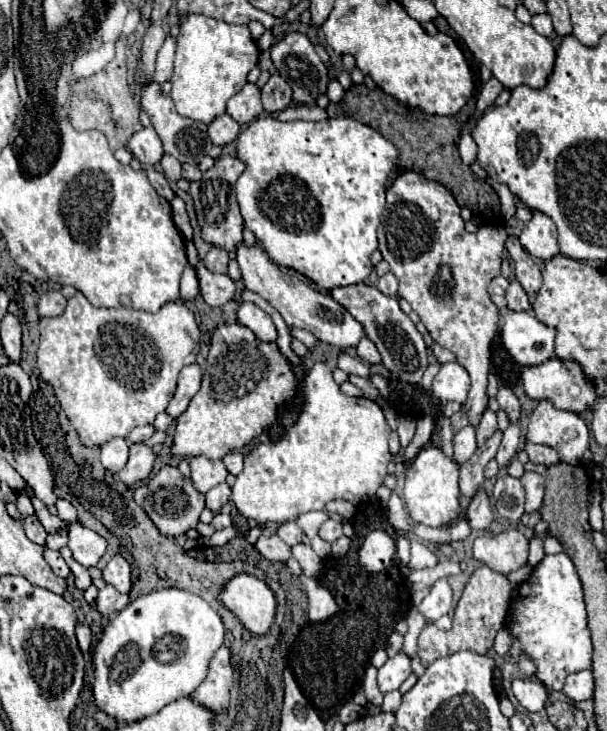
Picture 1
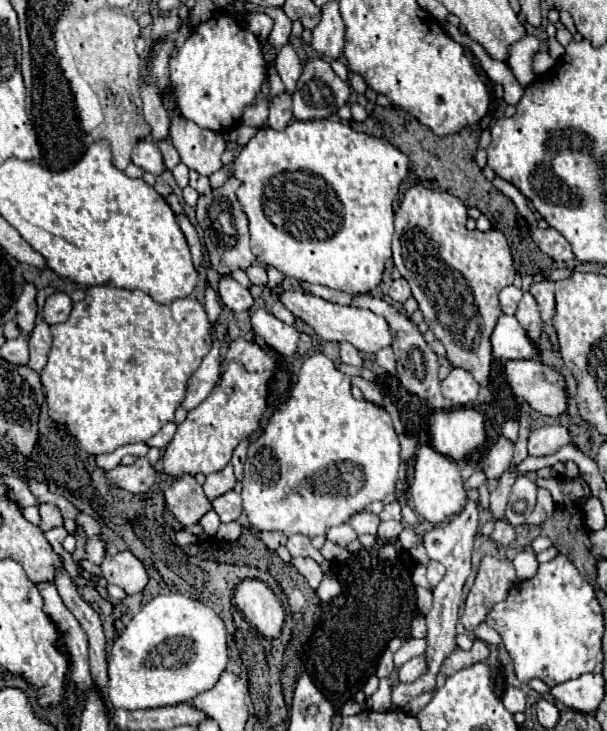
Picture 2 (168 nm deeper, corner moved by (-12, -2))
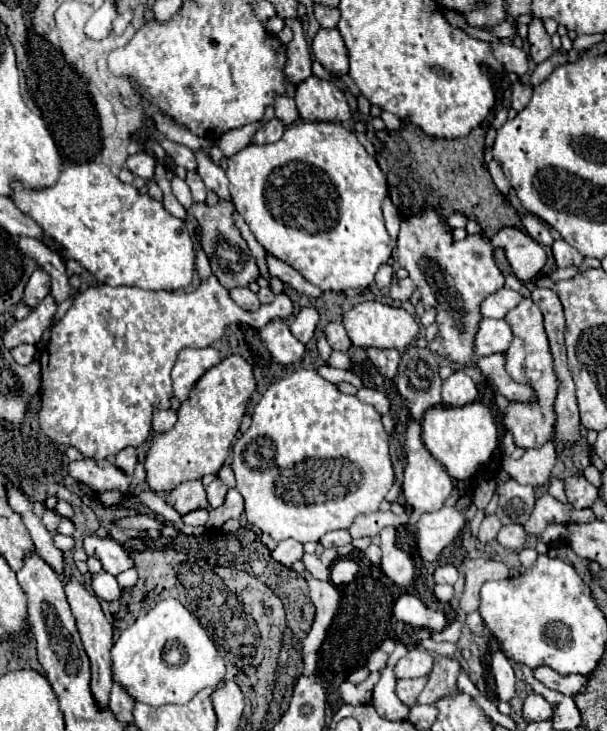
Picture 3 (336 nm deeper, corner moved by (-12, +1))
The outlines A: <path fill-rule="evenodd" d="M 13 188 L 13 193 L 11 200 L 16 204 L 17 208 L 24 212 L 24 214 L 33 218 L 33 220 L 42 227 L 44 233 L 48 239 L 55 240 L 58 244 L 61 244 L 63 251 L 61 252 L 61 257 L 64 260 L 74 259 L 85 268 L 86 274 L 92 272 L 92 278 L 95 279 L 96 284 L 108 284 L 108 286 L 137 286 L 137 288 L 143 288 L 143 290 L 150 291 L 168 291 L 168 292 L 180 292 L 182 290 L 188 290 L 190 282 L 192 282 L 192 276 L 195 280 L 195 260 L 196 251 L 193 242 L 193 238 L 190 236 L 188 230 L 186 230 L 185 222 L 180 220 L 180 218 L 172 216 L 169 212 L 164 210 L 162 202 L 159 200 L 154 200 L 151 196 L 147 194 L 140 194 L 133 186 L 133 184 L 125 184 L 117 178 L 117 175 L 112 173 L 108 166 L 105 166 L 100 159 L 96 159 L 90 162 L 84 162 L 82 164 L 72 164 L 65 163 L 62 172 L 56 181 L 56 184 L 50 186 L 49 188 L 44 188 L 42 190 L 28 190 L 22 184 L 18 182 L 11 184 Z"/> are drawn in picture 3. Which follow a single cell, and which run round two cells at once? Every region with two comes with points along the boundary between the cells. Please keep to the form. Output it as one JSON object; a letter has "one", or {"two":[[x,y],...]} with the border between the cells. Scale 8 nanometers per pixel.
{"A":"one"}

